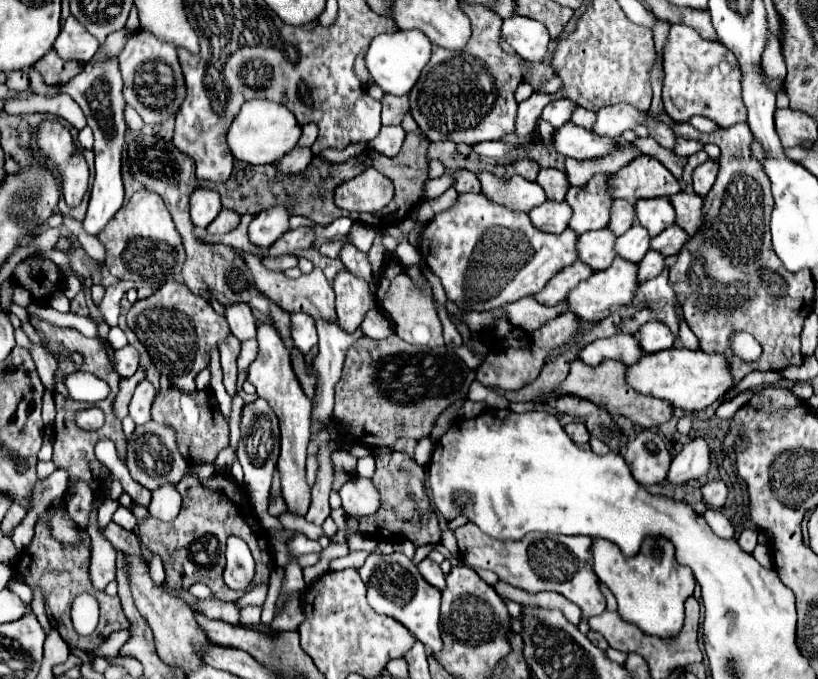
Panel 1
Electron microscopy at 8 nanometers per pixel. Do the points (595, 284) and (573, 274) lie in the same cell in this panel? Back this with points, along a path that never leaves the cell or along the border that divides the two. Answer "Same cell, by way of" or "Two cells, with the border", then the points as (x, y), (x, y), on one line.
Two cells, with the border (564, 304), (566, 295), (574, 287), (577, 287), (580, 281), (588, 279), (593, 272)

